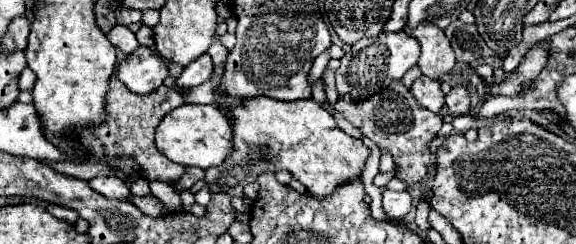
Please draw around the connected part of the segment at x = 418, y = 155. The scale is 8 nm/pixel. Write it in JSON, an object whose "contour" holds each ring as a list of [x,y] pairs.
{"contour":[[[401,80],[383,88],[383,92],[359,102],[355,102],[349,94],[343,94],[335,102],[335,110],[341,112],[353,126],[357,126],[363,136],[371,138],[381,150],[387,150],[393,156],[399,180],[403,180],[407,186],[413,186],[425,178],[427,164],[431,160],[429,144],[443,126],[443,118],[441,114],[419,106],[419,102]]]}

